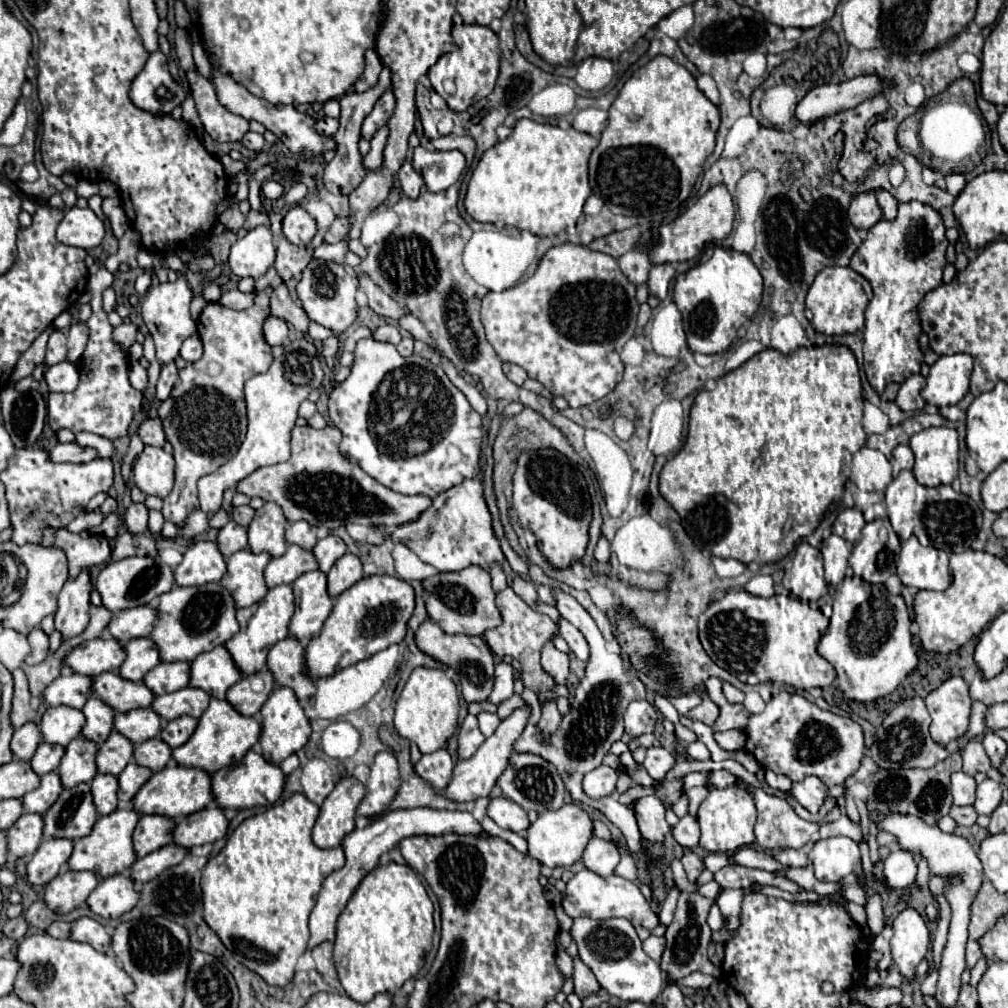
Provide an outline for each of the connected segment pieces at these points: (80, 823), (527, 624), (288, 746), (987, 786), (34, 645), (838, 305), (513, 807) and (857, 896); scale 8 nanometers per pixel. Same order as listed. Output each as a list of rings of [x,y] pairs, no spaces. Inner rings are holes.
[[[81,783],[79,787],[65,789],[59,799],[45,813],[45,839],[67,837],[79,839],[91,833],[91,827],[97,821],[95,803],[91,803],[91,785]]]
[[[507,587],[505,591],[501,591],[497,595],[497,607],[499,607],[499,611],[503,615],[503,625],[499,625],[497,629],[491,629],[491,631],[487,631],[483,635],[487,645],[491,647],[491,651],[495,655],[499,655],[499,657],[509,655],[509,657],[513,657],[513,659],[517,659],[521,663],[525,687],[529,687],[533,691],[553,687],[553,679],[541,669],[539,653],[541,653],[541,647],[545,645],[545,641],[555,635],[555,629],[557,629],[555,623],[547,615],[541,615],[541,613],[533,611],[527,603],[523,603],[523,599],[519,599],[511,587]]]
[[[277,687],[265,701],[261,715],[263,715],[263,723],[261,723],[263,729],[259,743],[263,747],[263,757],[275,765],[287,759],[291,753],[301,751],[311,737],[311,723],[303,707],[299,705],[299,699],[295,699],[295,693],[289,687]]]
[[[985,779],[983,783],[977,785],[977,799],[973,803],[973,807],[975,807],[977,813],[991,815],[993,809],[999,803],[1001,803],[1001,787],[999,787],[999,783],[995,783],[991,779]]]
[[[35,627],[35,629],[27,635],[27,639],[29,639],[29,645],[31,645],[31,651],[29,651],[29,655],[25,657],[25,663],[27,663],[27,665],[41,663],[41,661],[47,657],[47,649],[49,649],[49,639],[47,639],[47,635],[45,635],[39,627]]]
[[[825,267],[813,281],[807,293],[807,309],[811,309],[811,325],[815,331],[825,335],[857,333],[863,329],[863,311],[873,297],[873,289],[865,277],[855,273],[851,267]]]
[[[495,797],[491,799],[489,807],[487,807],[487,815],[501,827],[501,829],[509,829],[515,833],[521,833],[529,827],[529,819],[527,813],[521,805],[517,805],[515,801],[507,799],[507,797]]]
[[[847,877],[845,883],[847,883],[847,885],[845,885],[845,889],[843,889],[843,897],[849,899],[849,901],[853,901],[853,903],[857,903],[857,905],[865,905],[865,903],[867,903],[867,897],[865,897],[865,893],[853,883],[853,879]]]

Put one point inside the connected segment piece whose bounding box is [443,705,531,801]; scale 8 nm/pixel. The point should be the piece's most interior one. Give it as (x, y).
(472, 778)

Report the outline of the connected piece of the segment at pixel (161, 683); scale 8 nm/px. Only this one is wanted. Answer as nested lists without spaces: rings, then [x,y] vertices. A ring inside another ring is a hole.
[[[175,661],[175,663],[159,663],[155,669],[151,669],[143,683],[155,693],[155,695],[165,695],[177,689],[183,689],[189,685],[191,679],[191,665],[185,661]]]

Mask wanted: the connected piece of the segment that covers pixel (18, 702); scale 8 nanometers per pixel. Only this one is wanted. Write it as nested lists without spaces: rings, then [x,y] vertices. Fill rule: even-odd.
[[[15,669],[13,679],[15,679],[15,697],[13,697],[13,709],[11,709],[11,723],[13,727],[21,727],[27,721],[33,721],[35,709],[29,703],[31,691],[29,691],[27,675],[23,673],[23,669]]]

